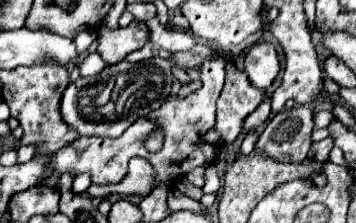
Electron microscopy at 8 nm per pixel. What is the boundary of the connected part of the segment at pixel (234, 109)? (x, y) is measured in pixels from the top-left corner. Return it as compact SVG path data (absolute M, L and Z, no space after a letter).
M226 60L226 84L216 110L216 132L226 144L238 138L242 132L242 120L264 102L264 96L266 92L252 86L246 72Z

